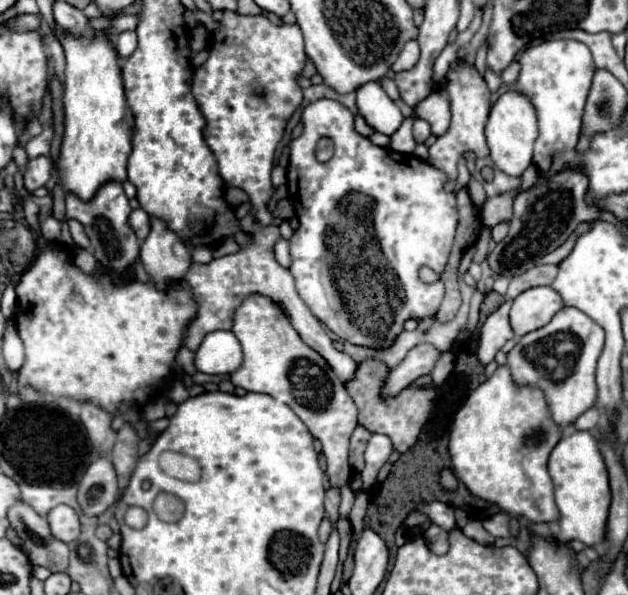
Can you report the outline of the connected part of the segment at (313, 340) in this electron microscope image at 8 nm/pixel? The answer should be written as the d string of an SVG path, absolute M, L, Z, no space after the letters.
M269 225L261 231L255 231L249 235L247 245L243 245L237 253L233 255L225 255L225 257L217 257L207 265L201 263L193 263L185 275L185 283L189 283L191 295L197 303L197 313L195 319L189 321L185 335L183 335L183 343L195 351L199 347L199 343L203 341L203 335L217 331L217 329L229 329L231 321L233 321L233 311L241 305L241 301L251 295L251 293L261 293L265 297L271 297L275 303L279 303L283 307L283 311L287 313L291 325L295 327L295 331L299 333L299 337L311 347L315 349L337 373L337 377L347 383L347 379L351 379L351 375L355 375L355 367L357 363L337 351L333 347L333 341L329 339L329 335L323 331L323 323L309 311L309 307L301 301L297 289L295 289L295 279L291 275L289 269L281 267L275 261L273 255L273 245L279 241L279 229L277 225Z

